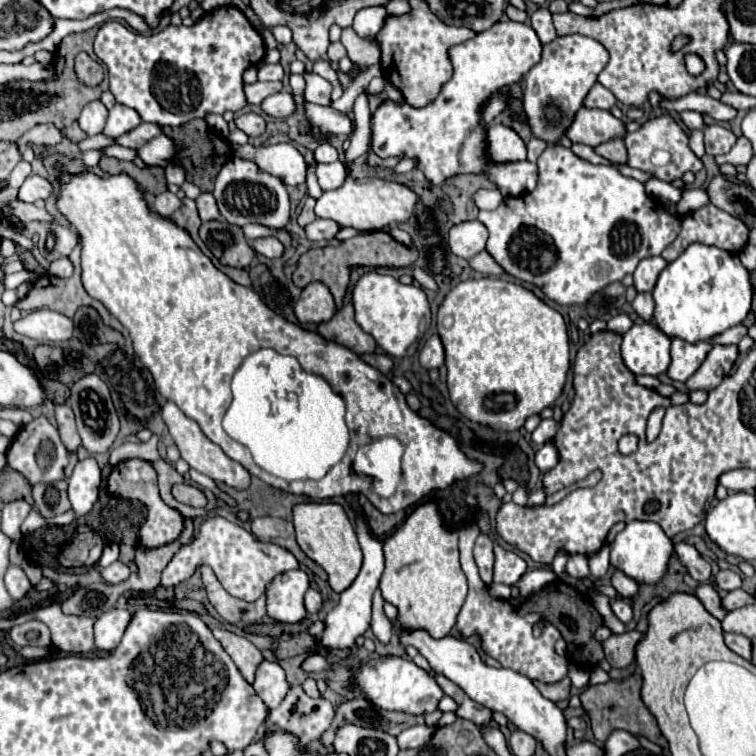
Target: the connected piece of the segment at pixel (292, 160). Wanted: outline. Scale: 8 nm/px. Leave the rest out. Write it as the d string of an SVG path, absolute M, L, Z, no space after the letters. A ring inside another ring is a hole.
M271 144L271 146L233 146L235 154L245 160L253 160L261 170L271 176L281 178L287 186L297 186L305 182L307 164L303 156L291 144Z

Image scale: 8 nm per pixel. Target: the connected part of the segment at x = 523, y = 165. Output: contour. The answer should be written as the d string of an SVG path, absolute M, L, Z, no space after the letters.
M501 20L493 28L449 50L453 62L453 78L443 86L437 100L421 110L407 104L397 106L383 102L371 118L373 152L379 158L405 154L417 158L431 184L439 184L461 172L487 170L505 198L525 196L537 186L537 166L531 162L489 164L485 158L485 130L481 124L481 104L501 86L519 82L537 62L541 62L543 44L535 30L527 24Z

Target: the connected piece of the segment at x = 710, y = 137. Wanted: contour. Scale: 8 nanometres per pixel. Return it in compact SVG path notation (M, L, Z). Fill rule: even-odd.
M719 124L707 126L705 130L705 150L709 156L719 156L719 154L727 154L733 144L735 144L735 134Z

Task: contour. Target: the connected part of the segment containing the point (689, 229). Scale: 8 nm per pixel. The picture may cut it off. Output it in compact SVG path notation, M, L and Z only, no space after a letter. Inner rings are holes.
M707 204L687 216L683 216L683 228L679 236L663 250L663 258L673 262L689 244L701 242L723 248L727 252L741 252L747 244L749 228L731 214Z

